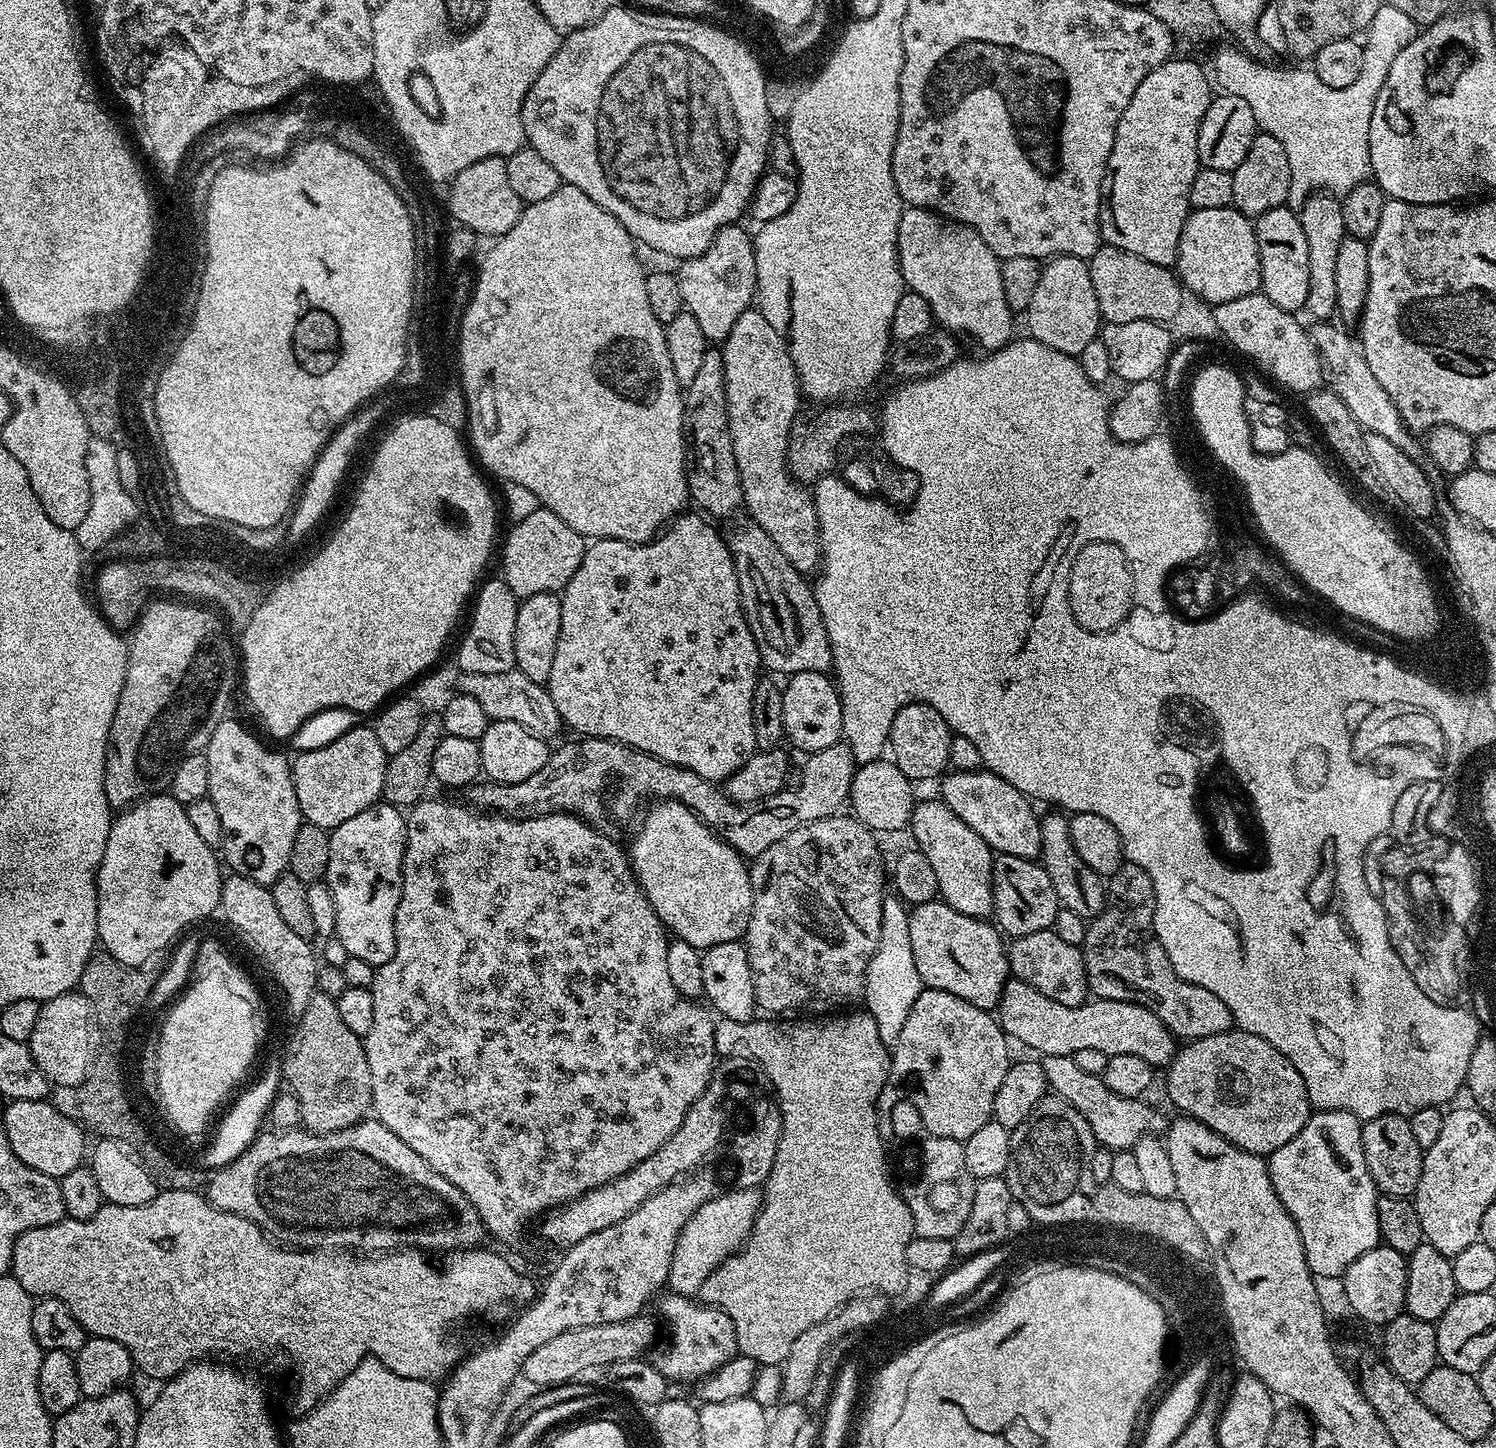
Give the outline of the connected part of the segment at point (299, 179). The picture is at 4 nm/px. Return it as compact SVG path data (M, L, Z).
M332 138L326 140L308 140L304 145L289 151L279 162L269 163L269 168L233 168L227 166L222 169L214 178L213 185L210 186L208 200L205 203L202 213L204 220L204 251L202 258L208 262L208 276L204 276L204 296L200 296L200 312L196 312L196 328L192 328L192 336L184 340L184 348L176 355L176 364L172 364L168 376L164 376L164 384L160 384L160 424L164 424L164 440L168 442L167 450L162 452L163 459L168 460L170 474L176 479L176 485L180 491L180 496L194 510L200 511L204 515L214 519L224 520L226 523L237 523L238 526L244 524L271 524L276 516L280 516L284 507L288 505L288 496L292 496L292 488L296 488L296 480L300 480L300 472L308 468L308 460L312 460L312 452L320 448L320 440L332 432L332 424L356 404L356 400L364 400L372 388L380 388L384 384L385 378L391 378L395 368L400 366L400 356L404 356L404 319L408 313L408 288L415 285L415 272L418 269L416 263L416 232L417 225L413 224L410 214L407 213L406 206L391 188L390 183L370 167L360 157L347 152L342 146L335 143Z

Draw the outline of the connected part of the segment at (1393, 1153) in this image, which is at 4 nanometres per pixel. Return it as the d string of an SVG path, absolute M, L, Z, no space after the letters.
M1384 1112L1381 1116L1363 1121L1360 1133L1366 1170L1370 1170L1370 1178L1376 1183L1377 1193L1415 1197L1416 1187L1422 1178L1425 1149L1420 1148L1414 1139L1408 1116L1398 1112Z

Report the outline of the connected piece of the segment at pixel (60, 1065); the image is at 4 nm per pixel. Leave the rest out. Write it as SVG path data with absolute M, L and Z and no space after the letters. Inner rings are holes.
M78 990L62 994L58 998L43 1001L38 1010L38 1022L34 1034L28 1039L28 1053L34 1058L38 1070L47 1078L49 1085L72 1090L76 1080L83 1075L87 1028L83 995Z

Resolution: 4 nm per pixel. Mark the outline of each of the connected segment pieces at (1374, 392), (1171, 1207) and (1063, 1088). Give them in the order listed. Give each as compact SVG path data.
M1316 322L1310 328L1312 344L1320 353L1320 362L1330 377L1330 384L1332 380L1331 387L1340 395L1342 402L1346 402L1350 414L1354 414L1354 418L1364 432L1382 434L1382 438L1394 442L1394 446L1398 446L1398 450L1402 450L1402 454L1406 454L1416 464L1423 465L1426 460L1423 443L1412 437L1415 436L1413 429L1405 425L1390 394L1386 394L1386 390L1382 390L1382 382L1378 382L1378 378L1374 378L1374 373L1370 371L1370 362L1366 362L1364 357L1363 348L1353 337L1351 340L1343 330L1345 331L1336 322Z
M1109 1182L1097 1187L1092 1196L1092 1212L1097 1221L1102 1218L1113 1219L1115 1223L1155 1233L1155 1237L1160 1238L1173 1253L1176 1251L1184 1256L1196 1256L1206 1248L1202 1230L1198 1230L1198 1222L1190 1218L1190 1210L1186 1210L1179 1198L1154 1198L1148 1192L1131 1192Z
M1040 1056L1039 1061L1048 1079L1049 1089L1084 1115L1092 1135L1096 1137L1097 1145L1113 1151L1128 1150L1136 1144L1138 1137L1148 1133L1158 1134L1165 1129L1166 1119L1144 1103L1146 1101L1112 1094L1101 1077L1086 1074L1086 1070L1082 1070L1082 1066L1078 1066L1073 1057Z

